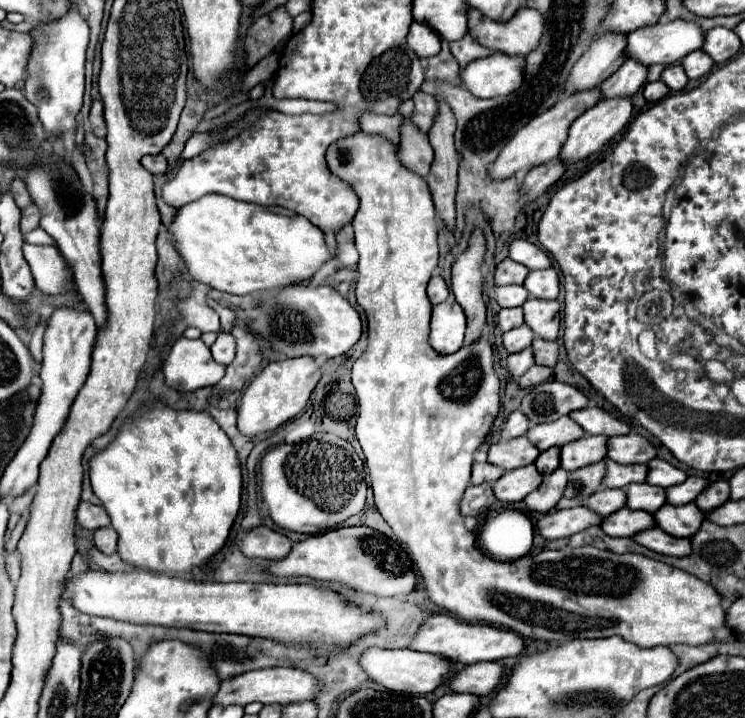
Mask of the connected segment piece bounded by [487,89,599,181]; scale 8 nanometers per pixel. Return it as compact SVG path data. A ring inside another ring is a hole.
M591 89L591 91L585 91L585 93L575 93L575 95L567 97L567 99L557 101L555 107L551 107L549 111L545 111L539 117L531 119L527 127L523 127L523 129L519 129L519 133L515 133L515 137L503 147L503 151L499 153L495 163L489 165L487 175L493 181L503 181L503 179L513 177L519 171L529 171L529 169L533 169L533 167L537 167L537 165L541 165L545 161L555 159L559 155L559 149L561 149L563 141L567 139L567 131L569 131L571 123L581 113L591 109L597 101L599 101L599 89Z

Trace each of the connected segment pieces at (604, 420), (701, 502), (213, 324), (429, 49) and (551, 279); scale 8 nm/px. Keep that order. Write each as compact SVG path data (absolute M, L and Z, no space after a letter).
M587 407L587 409L579 409L575 413L569 413L569 417L579 423L589 435L627 435L629 427L627 423L623 423L617 417L611 417L607 411L599 409L599 407Z
M713 481L707 485L703 495L695 499L695 505L699 505L701 511L711 511L719 505L723 505L729 499L729 483L727 481Z
M187 295L185 299L177 301L177 309L187 323L187 327L199 327L203 333L205 331L215 331L219 333L219 315L205 303L197 303L193 295Z
M413 23L407 35L407 45L419 55L419 57L433 57L441 51L441 39L437 33L431 33L431 29L425 23Z
M543 269L543 271L529 271L523 287L529 291L531 297L537 299L557 299L559 295L559 277L555 269Z

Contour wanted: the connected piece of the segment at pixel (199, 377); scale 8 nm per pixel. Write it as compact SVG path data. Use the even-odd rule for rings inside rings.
M179 337L163 365L167 385L179 391L195 391L207 385L215 385L223 373L225 365L217 363L209 347L199 339Z

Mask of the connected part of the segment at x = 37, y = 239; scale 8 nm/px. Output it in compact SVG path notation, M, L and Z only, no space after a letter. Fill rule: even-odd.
M41 227L29 231L29 233L25 235L25 241L27 241L27 243L35 243L35 245L55 245L55 241L53 241Z

